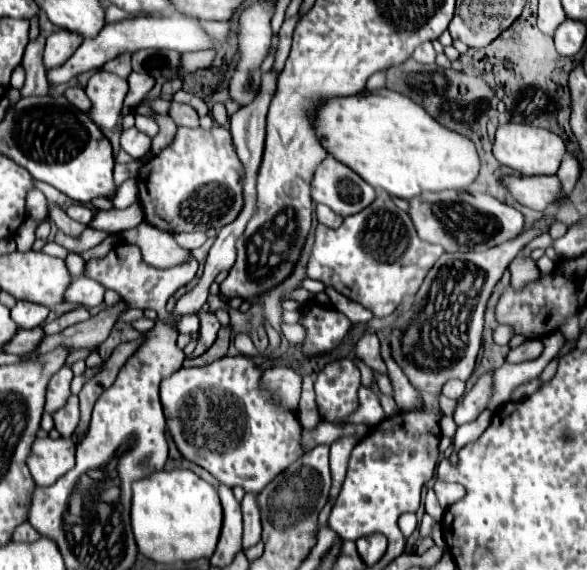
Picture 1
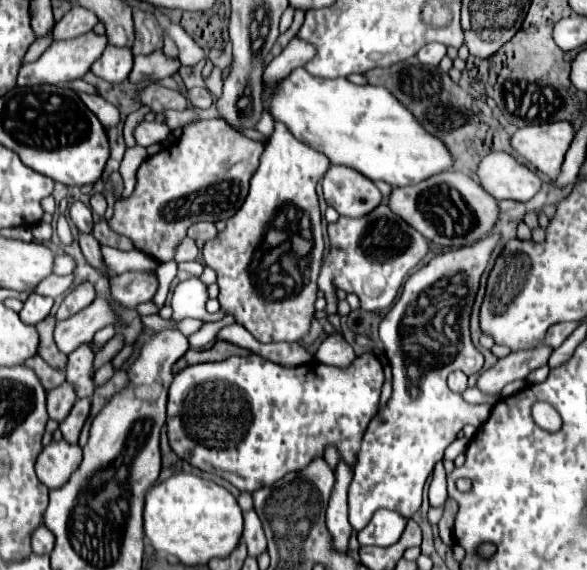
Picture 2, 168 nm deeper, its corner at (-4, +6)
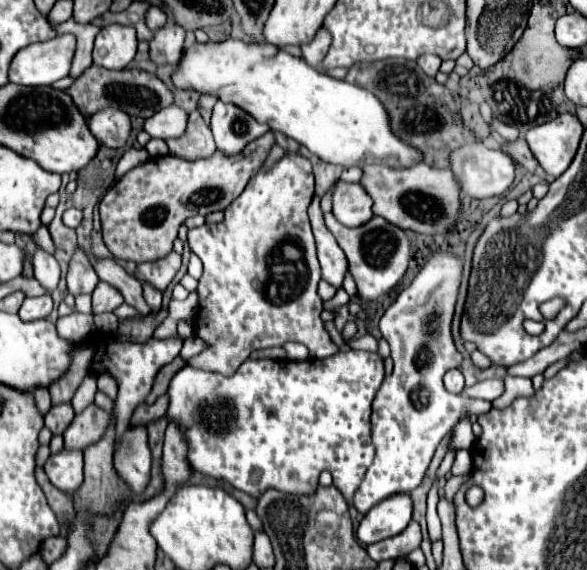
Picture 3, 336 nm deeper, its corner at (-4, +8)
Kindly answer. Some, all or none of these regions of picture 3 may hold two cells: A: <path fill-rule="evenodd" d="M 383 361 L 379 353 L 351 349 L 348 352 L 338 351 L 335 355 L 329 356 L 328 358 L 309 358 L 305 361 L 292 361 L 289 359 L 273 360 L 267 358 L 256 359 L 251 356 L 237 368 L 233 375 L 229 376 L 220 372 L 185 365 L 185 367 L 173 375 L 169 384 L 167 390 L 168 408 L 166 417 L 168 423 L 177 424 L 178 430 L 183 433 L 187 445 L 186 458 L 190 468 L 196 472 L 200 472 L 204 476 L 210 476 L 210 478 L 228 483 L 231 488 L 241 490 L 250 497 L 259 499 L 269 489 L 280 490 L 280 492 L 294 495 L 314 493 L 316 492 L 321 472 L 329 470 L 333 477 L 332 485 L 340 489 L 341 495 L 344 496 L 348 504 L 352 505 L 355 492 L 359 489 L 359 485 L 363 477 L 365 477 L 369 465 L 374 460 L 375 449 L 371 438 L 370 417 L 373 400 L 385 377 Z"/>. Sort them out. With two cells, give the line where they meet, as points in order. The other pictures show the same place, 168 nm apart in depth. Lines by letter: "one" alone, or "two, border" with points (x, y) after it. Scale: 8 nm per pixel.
A: one

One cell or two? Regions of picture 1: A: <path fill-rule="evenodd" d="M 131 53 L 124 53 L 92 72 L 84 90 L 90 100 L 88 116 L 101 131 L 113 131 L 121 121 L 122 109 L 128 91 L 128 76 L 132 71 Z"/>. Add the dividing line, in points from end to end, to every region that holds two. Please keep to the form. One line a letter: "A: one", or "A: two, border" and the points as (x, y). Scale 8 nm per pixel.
A: two, border (102, 70), (114, 74), (125, 79)

